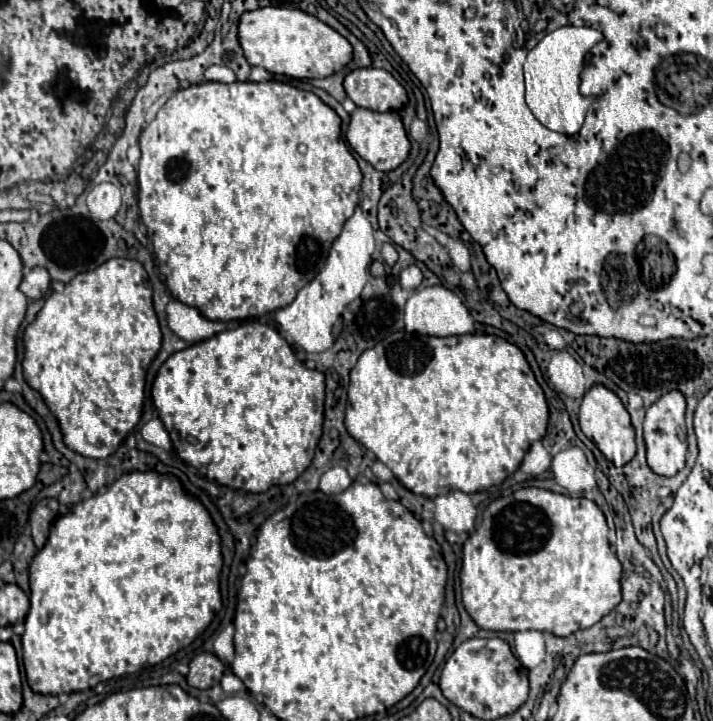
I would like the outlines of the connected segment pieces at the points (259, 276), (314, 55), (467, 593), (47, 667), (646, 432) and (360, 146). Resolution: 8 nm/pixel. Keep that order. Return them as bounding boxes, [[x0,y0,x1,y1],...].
[[139,82,363,320],[239,6,351,78],[459,488,623,638],[21,472,223,694],[643,392,687,478],[347,108,411,172]]

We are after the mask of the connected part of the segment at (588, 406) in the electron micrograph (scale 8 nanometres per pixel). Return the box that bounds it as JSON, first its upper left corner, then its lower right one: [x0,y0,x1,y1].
[579,386,635,468]

